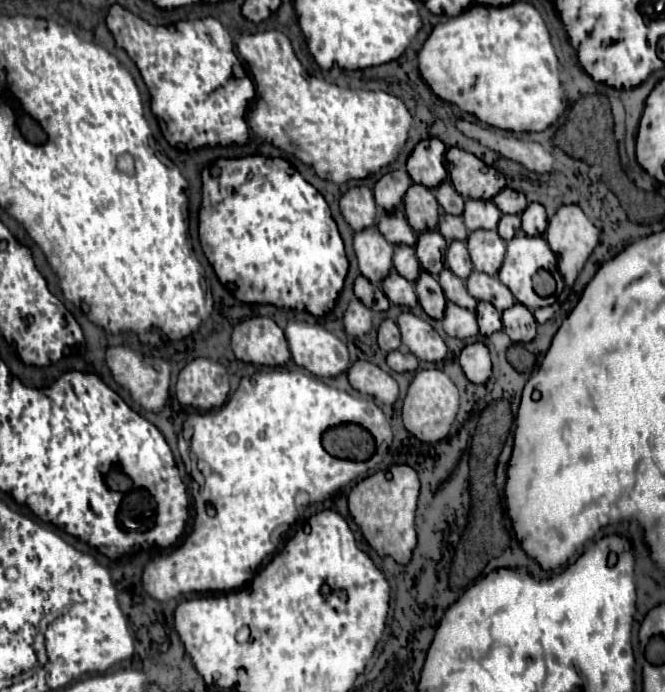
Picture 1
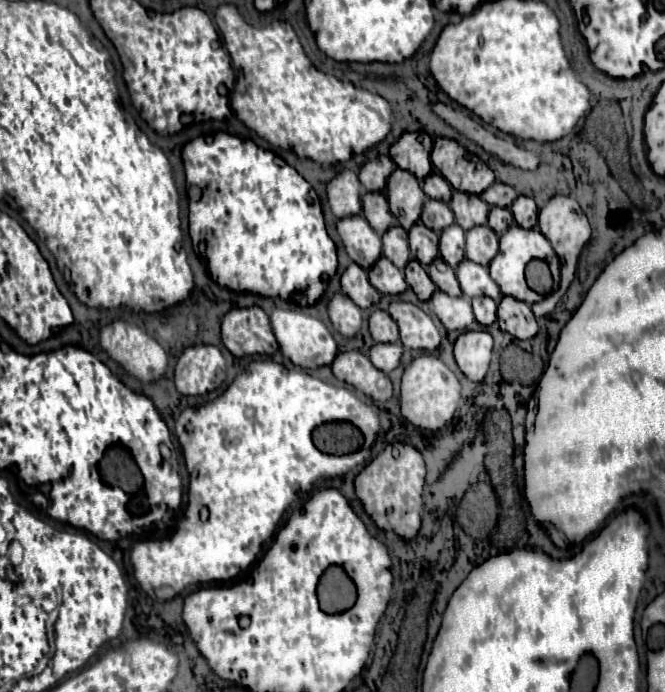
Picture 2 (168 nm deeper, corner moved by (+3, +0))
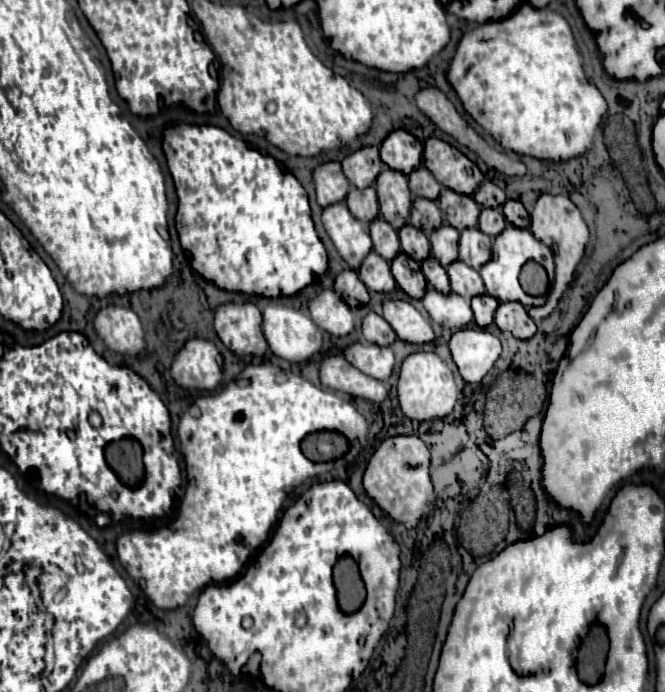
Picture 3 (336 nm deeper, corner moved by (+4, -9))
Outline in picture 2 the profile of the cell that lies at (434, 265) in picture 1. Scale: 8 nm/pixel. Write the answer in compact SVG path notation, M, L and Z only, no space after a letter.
M412 225L408 229L408 243L412 257L422 265L430 265L438 255L438 235L424 225Z

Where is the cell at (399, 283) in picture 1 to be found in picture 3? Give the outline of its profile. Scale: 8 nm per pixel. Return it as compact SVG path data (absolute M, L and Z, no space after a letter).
M371 252L361 268L359 268L359 278L363 280L363 284L369 288L369 290L375 290L375 292L393 292L397 282L391 274L391 264L387 260L383 260L379 254Z

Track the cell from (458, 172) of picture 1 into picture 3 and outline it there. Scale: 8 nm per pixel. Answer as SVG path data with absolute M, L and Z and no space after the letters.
M429 138L423 148L425 168L449 190L473 196L483 184L483 172L457 148L439 138Z

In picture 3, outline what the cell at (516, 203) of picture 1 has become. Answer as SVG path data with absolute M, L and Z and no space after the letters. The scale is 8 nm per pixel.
M489 180L479 186L479 190L473 194L473 198L481 208L501 208L507 200L505 192Z

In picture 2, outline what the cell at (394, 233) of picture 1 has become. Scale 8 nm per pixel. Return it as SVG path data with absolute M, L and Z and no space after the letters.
M368 191L362 197L362 213L368 219L368 223L372 225L372 229L376 233L384 233L388 227L392 227L396 223L396 219L392 217L390 209L388 209L388 201L386 195L380 191Z

